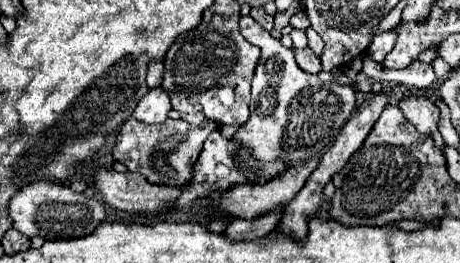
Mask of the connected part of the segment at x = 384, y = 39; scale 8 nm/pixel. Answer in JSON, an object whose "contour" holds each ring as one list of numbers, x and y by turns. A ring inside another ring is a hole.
{"contour":[[389,29,389,31,377,33,373,37,373,41,371,41,369,57,375,59,377,63,381,63,385,59,385,55,395,47,395,41,397,41,397,29]]}

